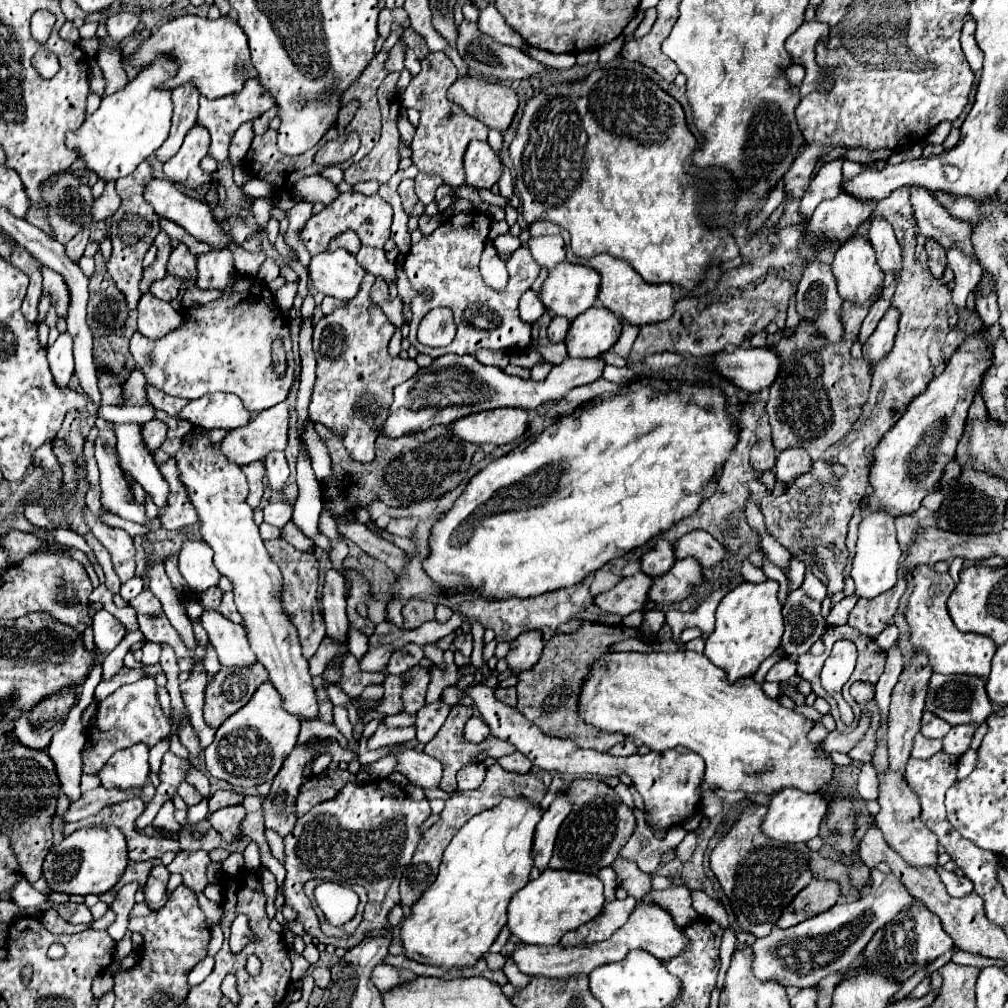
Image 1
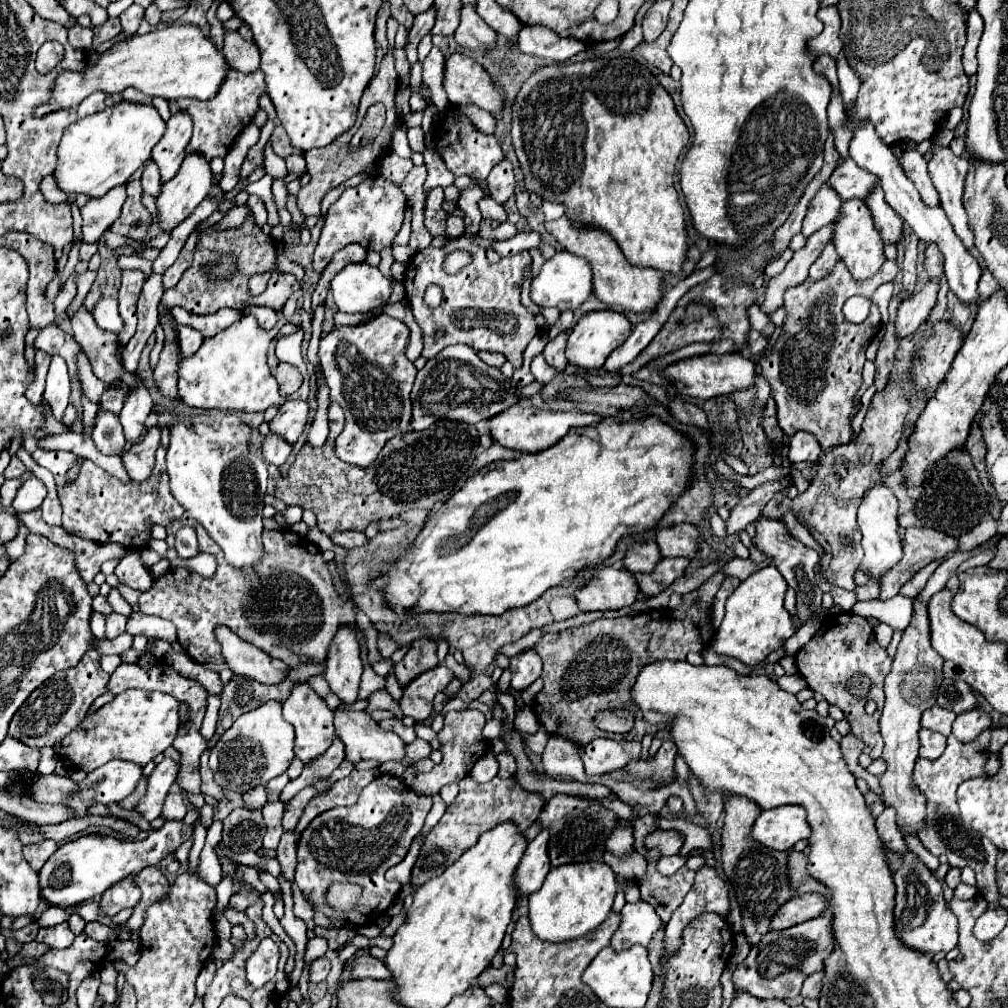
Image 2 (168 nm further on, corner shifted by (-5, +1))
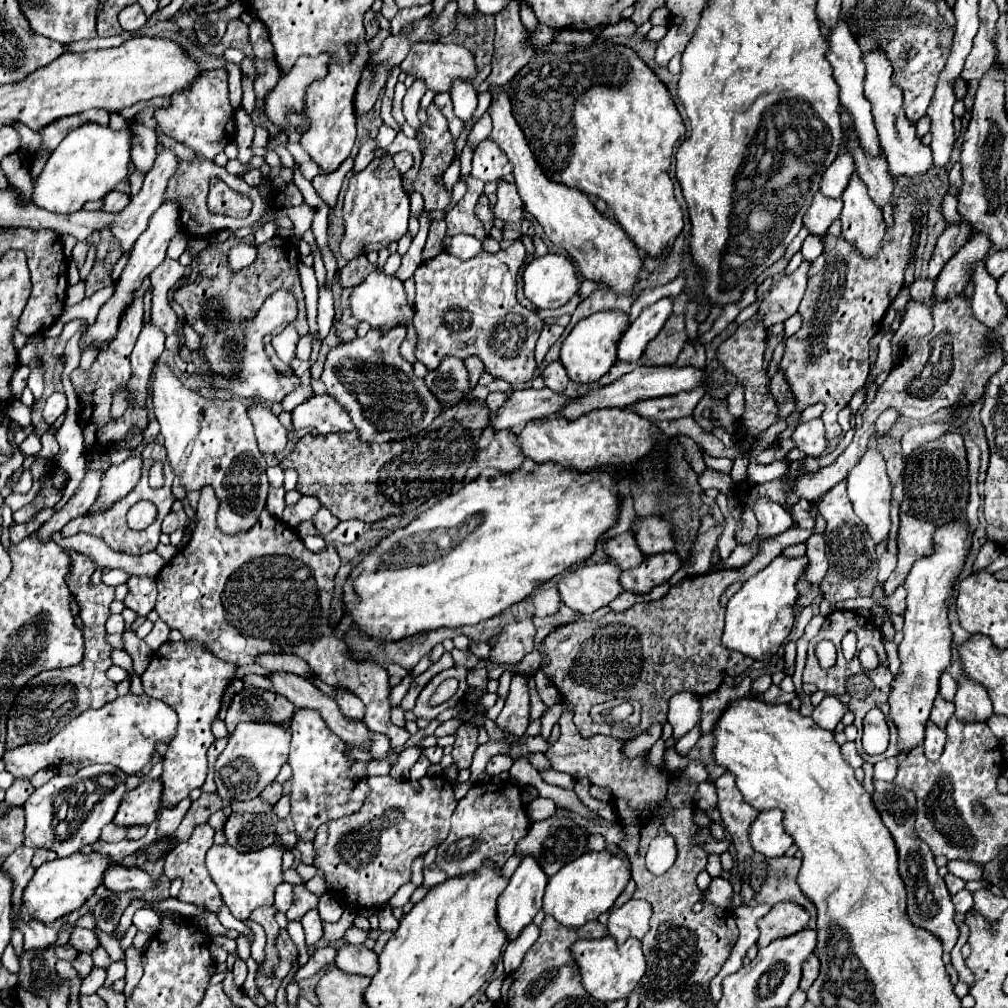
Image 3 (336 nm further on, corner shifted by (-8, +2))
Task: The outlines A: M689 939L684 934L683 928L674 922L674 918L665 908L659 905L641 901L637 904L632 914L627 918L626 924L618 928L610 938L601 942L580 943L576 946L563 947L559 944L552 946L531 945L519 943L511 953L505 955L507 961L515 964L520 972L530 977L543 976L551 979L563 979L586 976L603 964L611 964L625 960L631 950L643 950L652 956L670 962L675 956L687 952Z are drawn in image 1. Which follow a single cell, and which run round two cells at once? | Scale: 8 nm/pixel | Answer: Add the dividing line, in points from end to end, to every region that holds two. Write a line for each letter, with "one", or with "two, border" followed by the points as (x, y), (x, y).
A: one

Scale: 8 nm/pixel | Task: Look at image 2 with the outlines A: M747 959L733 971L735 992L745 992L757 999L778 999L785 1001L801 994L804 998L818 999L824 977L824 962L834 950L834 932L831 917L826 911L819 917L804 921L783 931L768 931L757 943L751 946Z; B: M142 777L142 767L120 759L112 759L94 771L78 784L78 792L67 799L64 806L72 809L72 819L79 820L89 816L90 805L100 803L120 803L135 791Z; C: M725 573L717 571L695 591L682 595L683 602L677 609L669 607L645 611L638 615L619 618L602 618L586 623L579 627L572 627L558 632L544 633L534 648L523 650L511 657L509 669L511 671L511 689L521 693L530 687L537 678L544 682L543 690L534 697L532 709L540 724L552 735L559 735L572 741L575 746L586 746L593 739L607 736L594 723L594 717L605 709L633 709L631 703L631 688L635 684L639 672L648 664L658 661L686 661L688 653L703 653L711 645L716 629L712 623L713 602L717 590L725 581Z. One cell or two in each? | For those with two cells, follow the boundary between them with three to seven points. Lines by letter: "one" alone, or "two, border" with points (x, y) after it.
A: two, border (823, 972), (817, 970), (811, 973), (802, 983), (800, 993)
B: one
C: two, border (534, 648), (541, 662), (540, 677)

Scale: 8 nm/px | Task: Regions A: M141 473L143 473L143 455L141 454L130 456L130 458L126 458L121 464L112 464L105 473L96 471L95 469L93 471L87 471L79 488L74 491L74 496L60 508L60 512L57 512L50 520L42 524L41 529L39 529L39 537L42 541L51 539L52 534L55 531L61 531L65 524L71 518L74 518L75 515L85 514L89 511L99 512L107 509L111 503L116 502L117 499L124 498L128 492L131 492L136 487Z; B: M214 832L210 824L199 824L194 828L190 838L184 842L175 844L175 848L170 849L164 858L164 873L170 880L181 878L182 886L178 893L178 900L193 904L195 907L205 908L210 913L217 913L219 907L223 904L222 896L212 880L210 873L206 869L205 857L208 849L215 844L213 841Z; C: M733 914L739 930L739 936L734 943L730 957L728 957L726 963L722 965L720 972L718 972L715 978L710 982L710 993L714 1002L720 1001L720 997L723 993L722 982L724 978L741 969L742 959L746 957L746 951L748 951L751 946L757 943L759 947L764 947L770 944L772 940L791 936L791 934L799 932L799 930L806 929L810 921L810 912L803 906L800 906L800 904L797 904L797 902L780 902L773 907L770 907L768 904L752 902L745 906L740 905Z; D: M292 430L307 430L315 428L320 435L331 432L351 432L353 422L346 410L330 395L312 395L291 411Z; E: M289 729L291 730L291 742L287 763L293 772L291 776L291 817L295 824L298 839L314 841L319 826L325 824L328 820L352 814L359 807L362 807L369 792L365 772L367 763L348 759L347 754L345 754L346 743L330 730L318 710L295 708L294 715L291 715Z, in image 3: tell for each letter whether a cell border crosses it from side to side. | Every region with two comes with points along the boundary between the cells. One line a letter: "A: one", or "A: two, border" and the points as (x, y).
A: two, border (103, 473), (100, 478), (98, 495), (90, 507), (91, 510)
B: one
C: two, border (771, 907), (757, 921), (757, 942)
D: one
E: one

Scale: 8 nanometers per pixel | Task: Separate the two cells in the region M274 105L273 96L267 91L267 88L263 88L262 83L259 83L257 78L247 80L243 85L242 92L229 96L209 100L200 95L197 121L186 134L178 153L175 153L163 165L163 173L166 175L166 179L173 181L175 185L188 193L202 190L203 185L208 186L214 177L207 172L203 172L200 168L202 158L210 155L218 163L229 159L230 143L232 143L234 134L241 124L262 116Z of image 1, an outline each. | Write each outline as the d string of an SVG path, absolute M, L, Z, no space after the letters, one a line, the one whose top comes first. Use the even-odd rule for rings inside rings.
M257 78L247 80L243 85L242 92L230 94L229 96L209 100L200 95L196 123L199 127L206 127L210 133L211 141L208 155L212 156L218 163L229 159L230 143L232 143L234 134L236 134L241 124L262 116L274 105L273 96L267 91L267 88L263 88L262 83L259 83Z
M195 122L178 153L164 163L163 173L166 179L188 193L202 190L203 185L208 186L214 177L203 172L200 164L202 158L208 155L210 141L210 133L206 127L199 127Z

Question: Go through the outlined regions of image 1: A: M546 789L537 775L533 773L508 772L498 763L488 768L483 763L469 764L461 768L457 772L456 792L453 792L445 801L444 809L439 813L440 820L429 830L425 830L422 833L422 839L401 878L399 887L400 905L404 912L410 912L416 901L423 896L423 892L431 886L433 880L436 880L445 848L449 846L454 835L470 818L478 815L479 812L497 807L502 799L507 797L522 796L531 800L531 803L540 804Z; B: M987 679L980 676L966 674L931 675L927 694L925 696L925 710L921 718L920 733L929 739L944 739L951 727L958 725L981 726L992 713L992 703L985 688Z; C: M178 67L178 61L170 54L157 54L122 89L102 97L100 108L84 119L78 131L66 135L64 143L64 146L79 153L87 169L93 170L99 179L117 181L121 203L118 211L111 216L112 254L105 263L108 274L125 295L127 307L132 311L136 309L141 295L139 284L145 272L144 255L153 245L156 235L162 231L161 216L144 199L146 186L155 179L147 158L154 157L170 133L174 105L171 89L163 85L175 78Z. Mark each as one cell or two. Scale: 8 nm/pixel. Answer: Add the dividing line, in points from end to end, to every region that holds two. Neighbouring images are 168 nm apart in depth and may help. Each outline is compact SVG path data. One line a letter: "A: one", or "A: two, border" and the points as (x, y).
A: two, border (487, 768), (481, 783), (477, 787), (465, 790), (456, 789)
B: two, border (925, 710), (927, 709), (941, 717), (950, 727)
C: two, border (146, 160), (144, 159), (129, 174), (116, 180)

